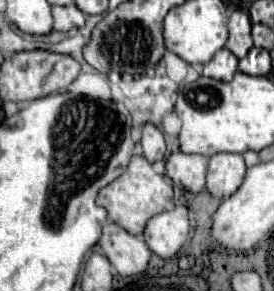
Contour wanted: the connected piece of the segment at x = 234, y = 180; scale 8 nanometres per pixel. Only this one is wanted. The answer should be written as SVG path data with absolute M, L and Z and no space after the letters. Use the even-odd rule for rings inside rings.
M218 152L208 160L206 190L214 198L228 198L240 188L244 174L246 174L246 166L242 154Z

